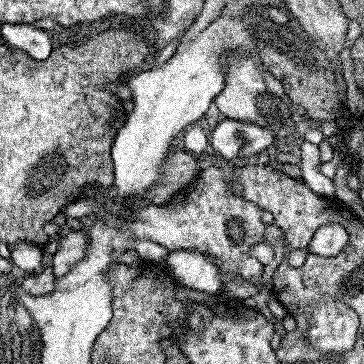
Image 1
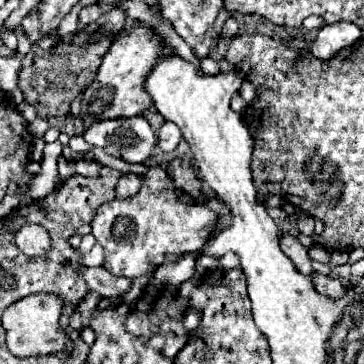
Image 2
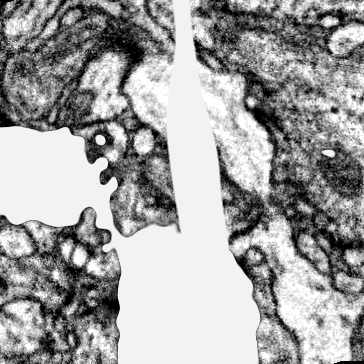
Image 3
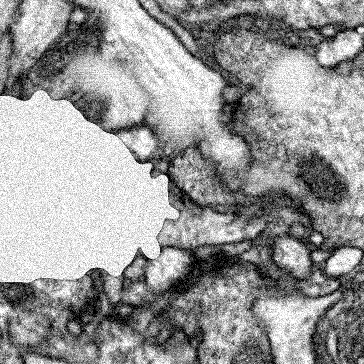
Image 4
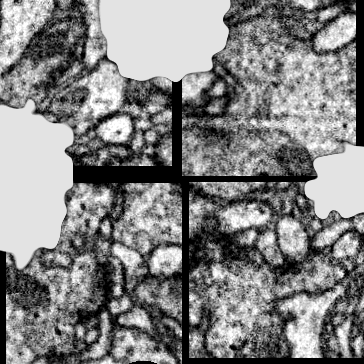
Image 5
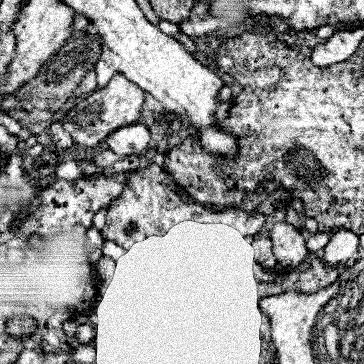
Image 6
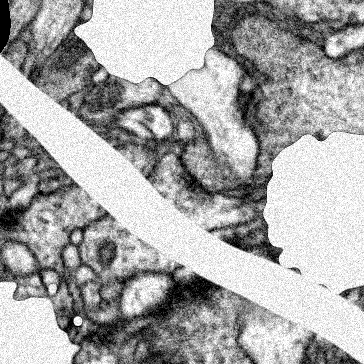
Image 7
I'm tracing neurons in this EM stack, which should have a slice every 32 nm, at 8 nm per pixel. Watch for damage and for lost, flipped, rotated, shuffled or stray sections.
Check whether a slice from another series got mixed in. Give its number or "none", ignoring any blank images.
none

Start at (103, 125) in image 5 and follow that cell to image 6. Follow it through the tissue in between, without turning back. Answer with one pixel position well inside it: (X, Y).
(134, 139)

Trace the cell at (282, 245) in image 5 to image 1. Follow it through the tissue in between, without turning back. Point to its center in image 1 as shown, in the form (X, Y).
(74, 245)

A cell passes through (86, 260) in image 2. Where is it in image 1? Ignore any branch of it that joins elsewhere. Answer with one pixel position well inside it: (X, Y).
(263, 252)

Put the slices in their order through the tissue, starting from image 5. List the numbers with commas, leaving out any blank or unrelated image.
5, 6, 4, 7, 1, 3, 2

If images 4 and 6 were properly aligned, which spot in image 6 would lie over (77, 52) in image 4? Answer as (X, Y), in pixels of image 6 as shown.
(81, 57)

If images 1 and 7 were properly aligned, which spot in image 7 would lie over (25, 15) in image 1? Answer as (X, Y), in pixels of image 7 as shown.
(348, 16)

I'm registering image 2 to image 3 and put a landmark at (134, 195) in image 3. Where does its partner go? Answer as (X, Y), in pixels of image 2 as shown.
(154, 193)

